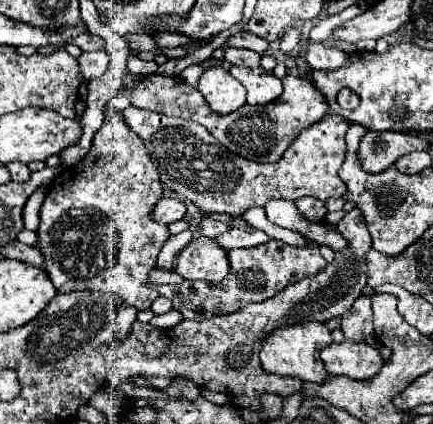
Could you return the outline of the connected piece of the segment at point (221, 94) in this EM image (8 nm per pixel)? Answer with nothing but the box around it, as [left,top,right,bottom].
[197,65,245,113]

